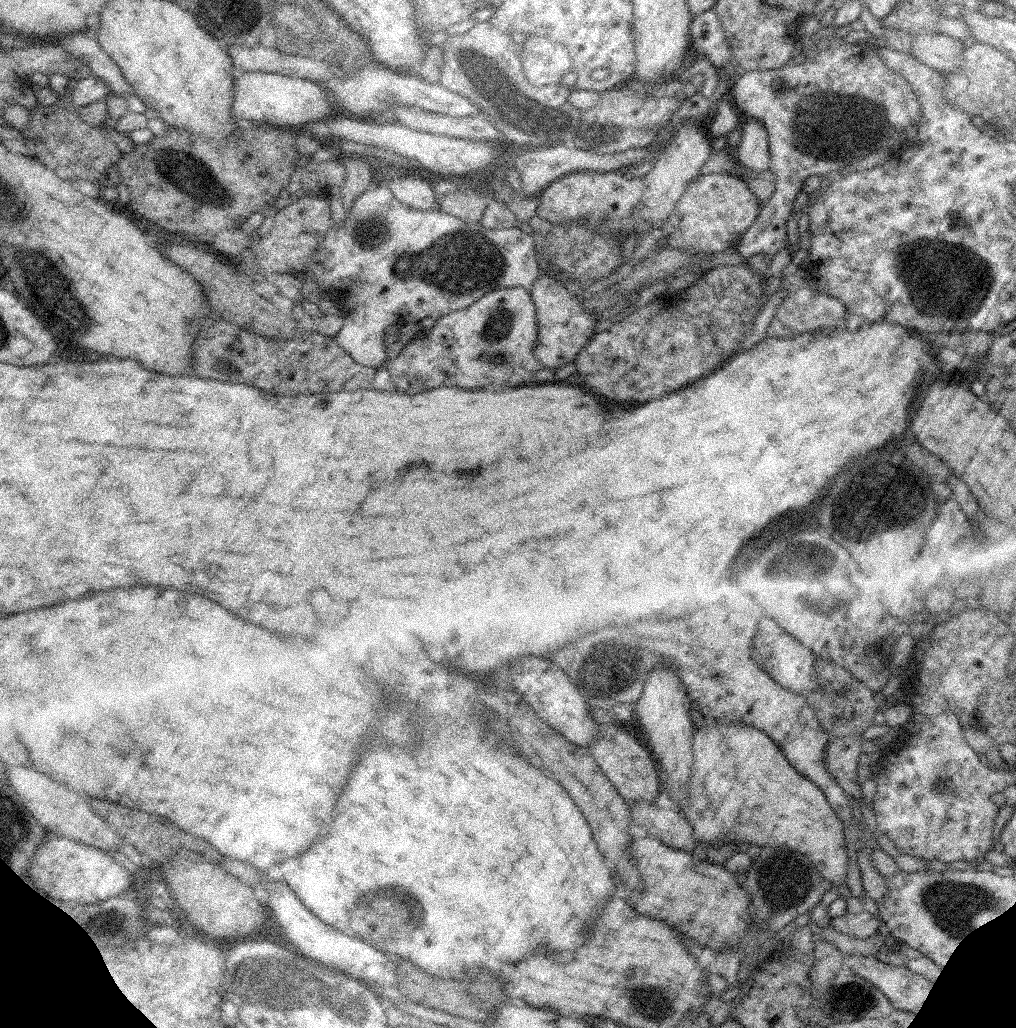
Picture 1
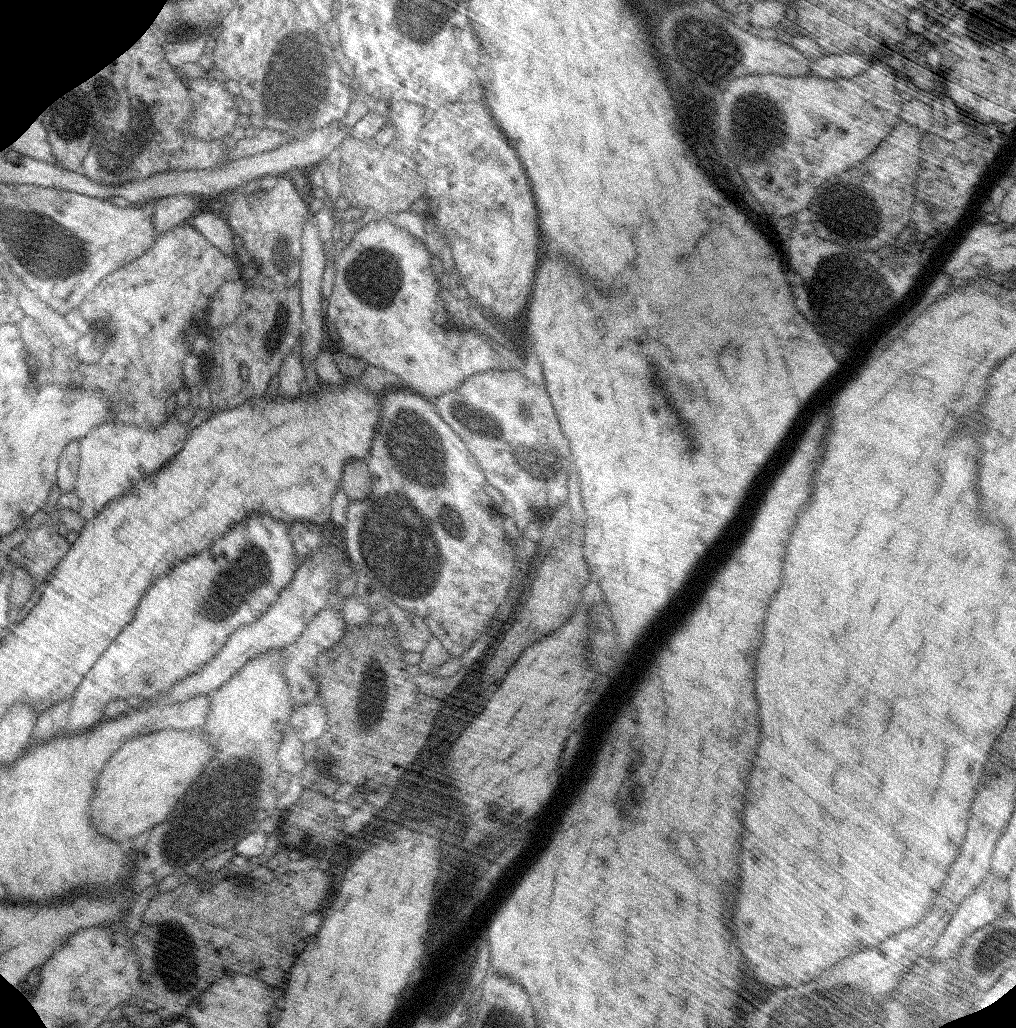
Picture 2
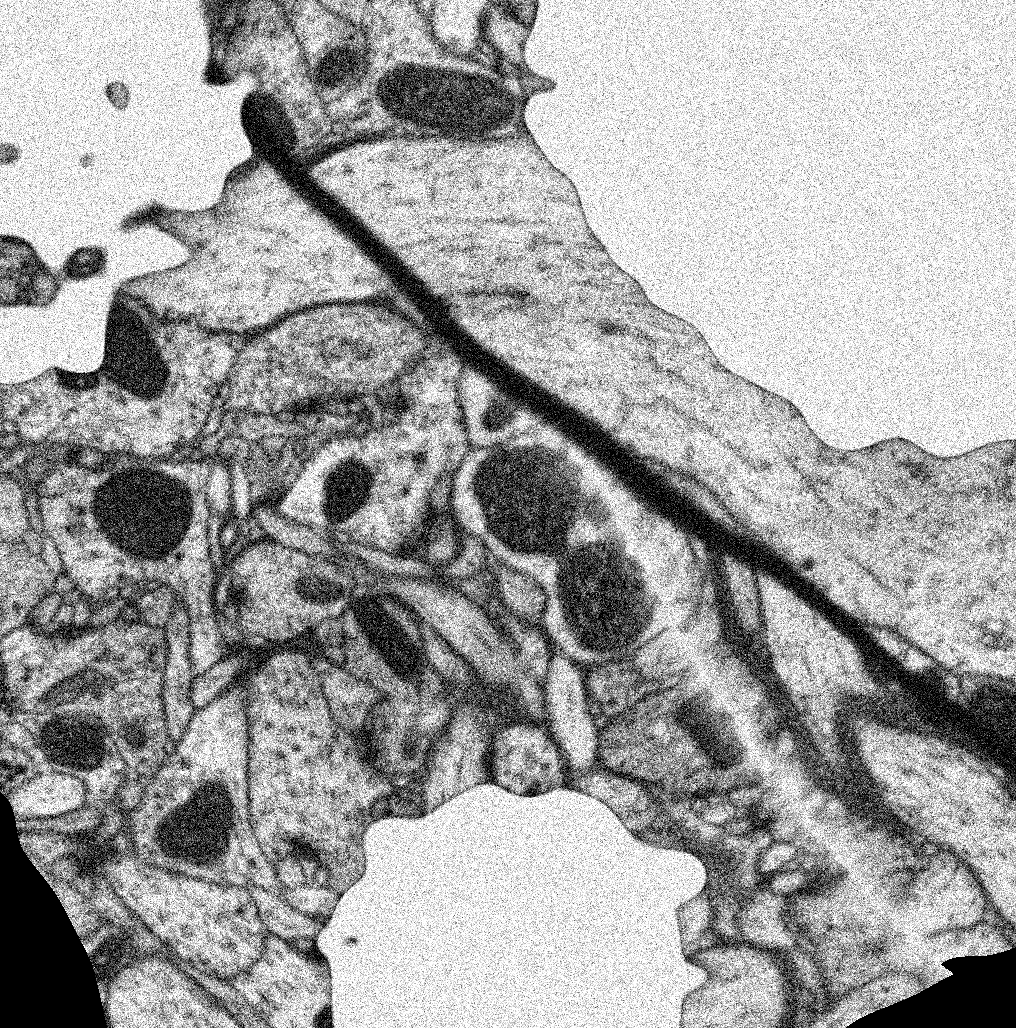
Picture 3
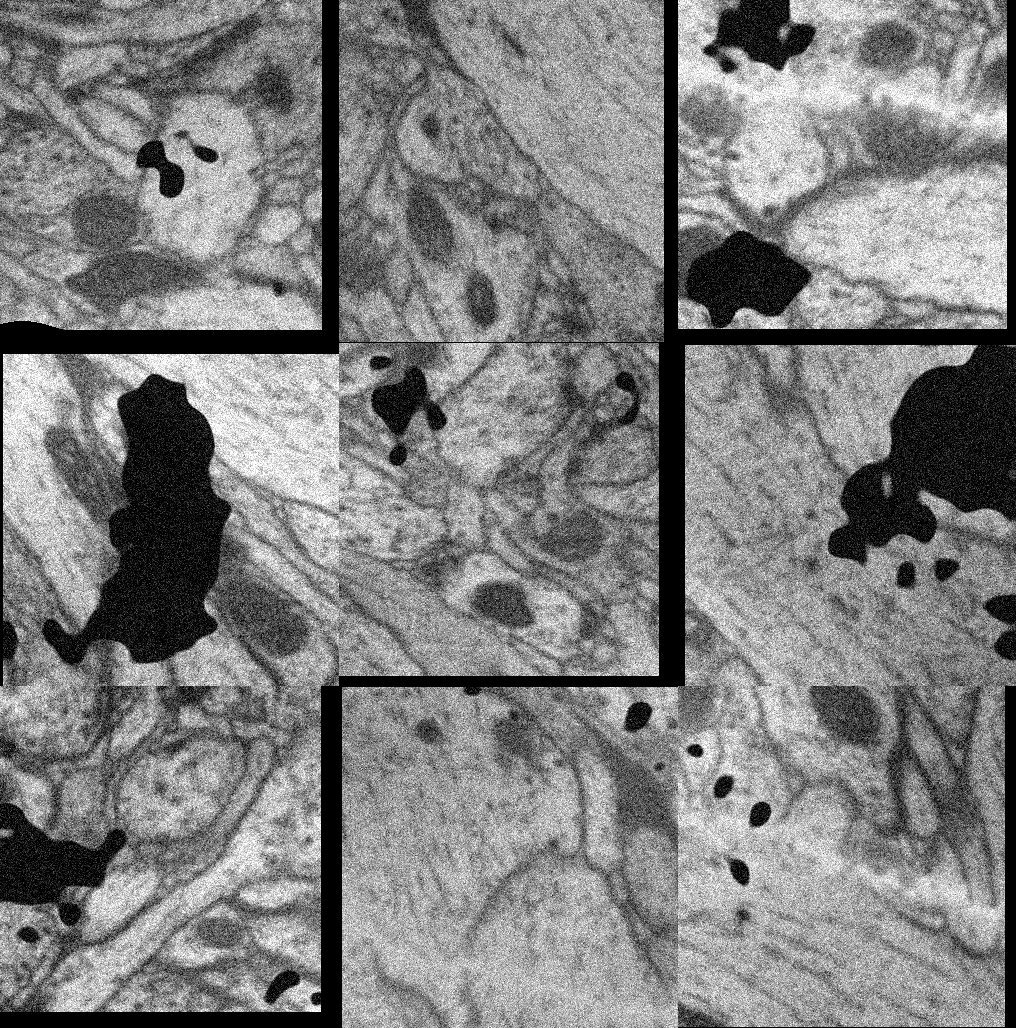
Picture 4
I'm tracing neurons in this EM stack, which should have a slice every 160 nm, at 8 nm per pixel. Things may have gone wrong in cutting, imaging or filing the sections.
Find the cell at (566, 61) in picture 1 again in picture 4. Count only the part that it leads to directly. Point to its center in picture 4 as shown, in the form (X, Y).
(593, 371)

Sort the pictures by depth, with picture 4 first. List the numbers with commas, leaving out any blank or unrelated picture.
4, 1, 3, 2

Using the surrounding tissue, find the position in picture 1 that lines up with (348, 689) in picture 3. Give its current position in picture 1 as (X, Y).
(563, 69)

